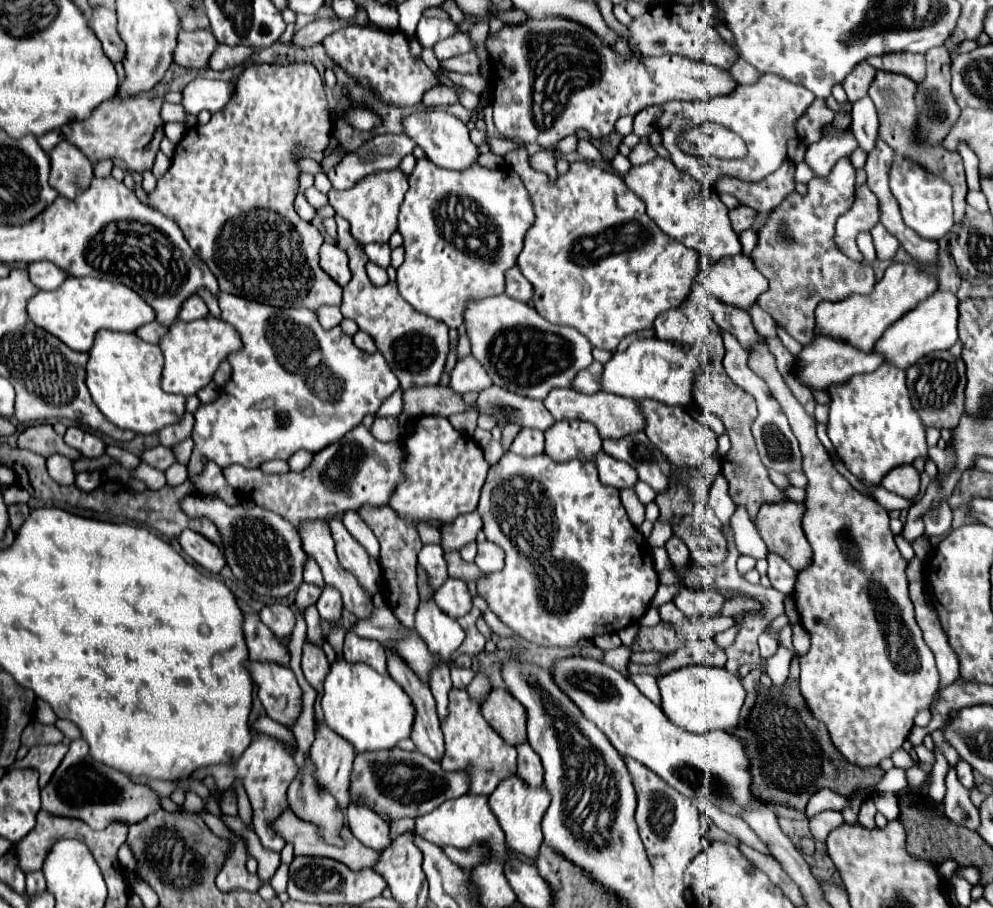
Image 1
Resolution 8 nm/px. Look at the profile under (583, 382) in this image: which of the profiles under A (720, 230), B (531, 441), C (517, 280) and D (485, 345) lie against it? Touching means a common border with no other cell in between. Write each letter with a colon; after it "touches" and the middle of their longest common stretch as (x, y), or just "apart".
A: apart
B: apart
C: apart
D: touches (578, 372)

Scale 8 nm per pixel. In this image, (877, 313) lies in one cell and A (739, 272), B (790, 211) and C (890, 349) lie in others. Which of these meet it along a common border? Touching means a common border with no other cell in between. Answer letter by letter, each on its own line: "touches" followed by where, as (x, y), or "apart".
A: apart
B: touches (838, 300)
C: touches (903, 316)

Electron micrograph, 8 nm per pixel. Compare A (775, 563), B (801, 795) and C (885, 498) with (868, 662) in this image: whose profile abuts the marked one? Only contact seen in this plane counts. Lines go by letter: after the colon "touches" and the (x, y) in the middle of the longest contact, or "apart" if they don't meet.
A: touches (794, 583)
B: touches (825, 726)
C: touches (881, 505)

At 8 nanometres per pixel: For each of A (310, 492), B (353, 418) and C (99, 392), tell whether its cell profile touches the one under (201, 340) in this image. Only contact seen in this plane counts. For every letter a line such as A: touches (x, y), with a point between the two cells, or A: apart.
A: apart
B: touches (238, 334)
C: touches (161, 376)

